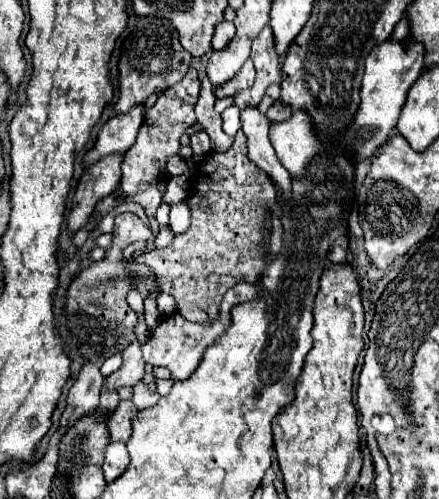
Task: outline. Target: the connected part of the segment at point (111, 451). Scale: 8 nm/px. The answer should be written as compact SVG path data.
M109 443L107 453L105 453L105 463L103 463L103 471L105 471L105 479L107 483L115 481L129 465L129 453L125 449L125 443Z

